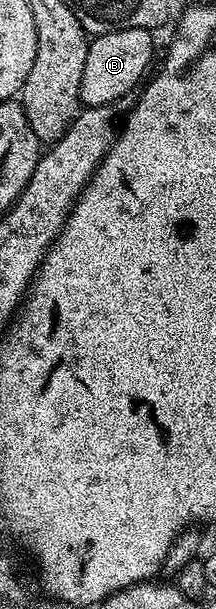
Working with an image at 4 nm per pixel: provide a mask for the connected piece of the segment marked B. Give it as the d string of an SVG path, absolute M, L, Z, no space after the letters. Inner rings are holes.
M120 29L93 36L84 61L84 77L80 77L81 106L108 107L117 104L117 99L124 98L138 82L141 84L147 78L151 70L150 62L154 59L152 36L150 31L144 29Z

